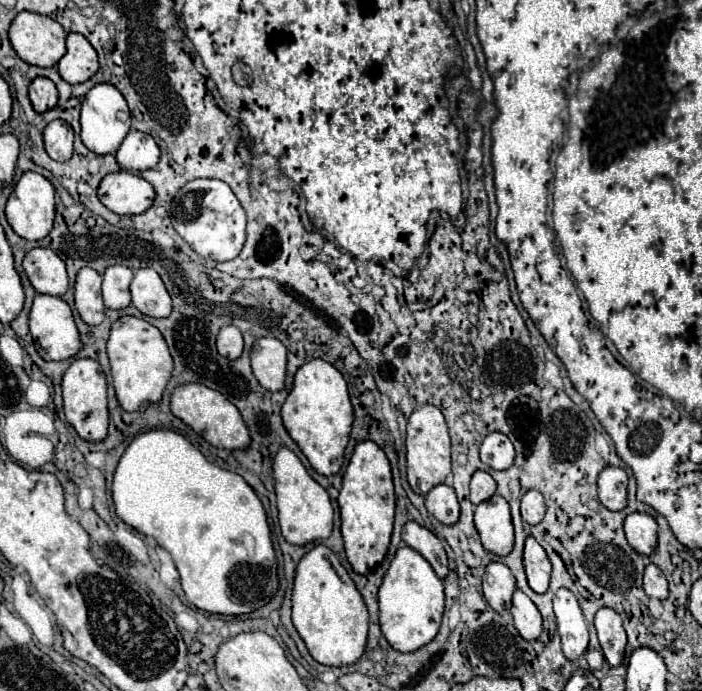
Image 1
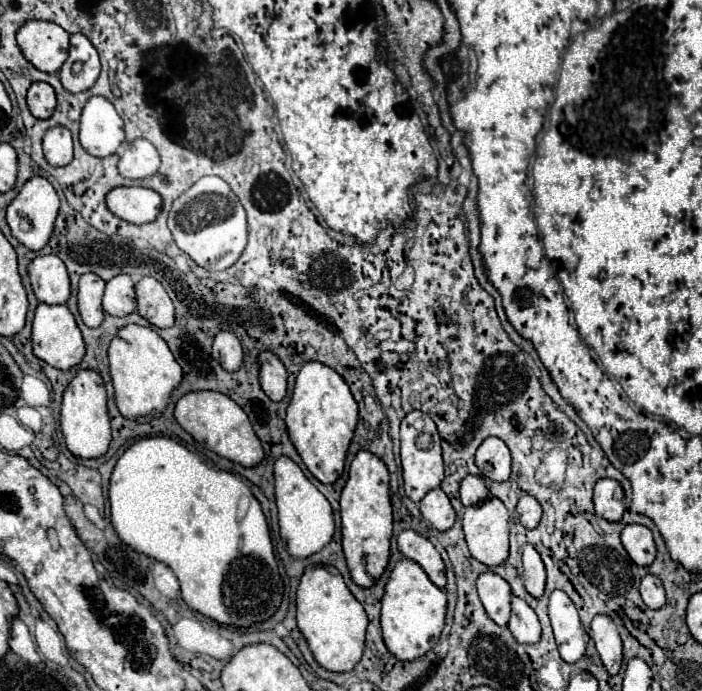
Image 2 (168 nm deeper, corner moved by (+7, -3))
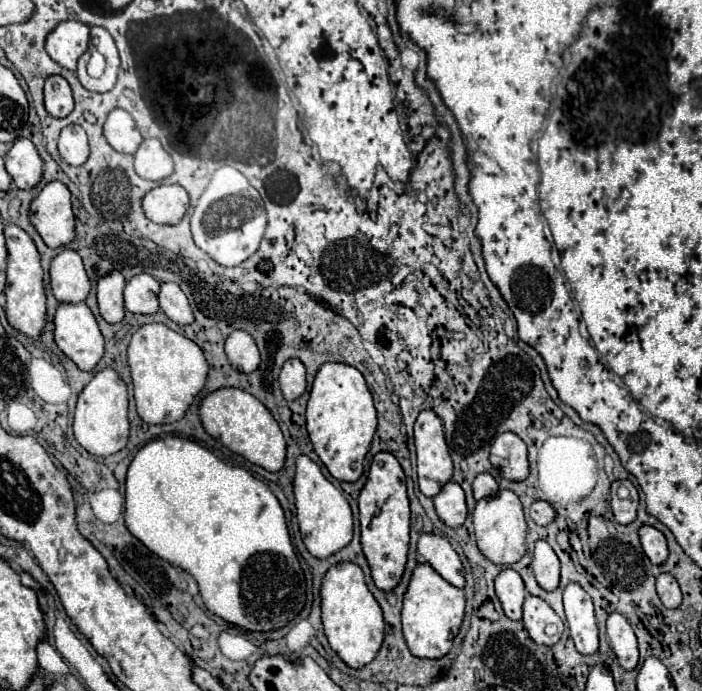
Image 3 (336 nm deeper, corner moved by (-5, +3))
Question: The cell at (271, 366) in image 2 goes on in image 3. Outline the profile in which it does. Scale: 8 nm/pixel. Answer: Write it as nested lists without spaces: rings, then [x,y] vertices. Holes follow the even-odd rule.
[[[288,359],[280,371],[278,381],[286,401],[296,401],[306,391],[306,367],[300,359]]]

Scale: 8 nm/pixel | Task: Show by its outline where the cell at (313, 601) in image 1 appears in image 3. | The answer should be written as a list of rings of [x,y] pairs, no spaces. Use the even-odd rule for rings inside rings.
[[[356,563],[332,565],[322,581],[322,625],[330,647],[340,655],[340,659],[352,667],[360,669],[368,665],[384,641],[384,617],[378,601],[370,593],[364,581],[364,573]]]

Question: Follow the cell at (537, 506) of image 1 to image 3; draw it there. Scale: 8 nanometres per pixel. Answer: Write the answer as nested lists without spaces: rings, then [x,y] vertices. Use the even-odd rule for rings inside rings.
[[[534,501],[530,505],[530,517],[536,525],[548,525],[554,521],[554,509],[546,501]]]

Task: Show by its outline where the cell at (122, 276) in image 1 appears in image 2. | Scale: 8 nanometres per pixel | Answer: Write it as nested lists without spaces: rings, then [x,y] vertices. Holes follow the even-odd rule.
[[[116,275],[106,283],[102,307],[106,313],[124,317],[132,311],[136,311],[136,293],[134,283],[128,275]]]

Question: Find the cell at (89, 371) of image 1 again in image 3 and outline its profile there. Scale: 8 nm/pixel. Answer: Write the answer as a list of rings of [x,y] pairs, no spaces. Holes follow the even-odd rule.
[[[104,369],[78,395],[74,413],[74,437],[76,441],[96,457],[108,457],[126,447],[130,435],[128,421],[128,391],[126,383],[114,369]]]

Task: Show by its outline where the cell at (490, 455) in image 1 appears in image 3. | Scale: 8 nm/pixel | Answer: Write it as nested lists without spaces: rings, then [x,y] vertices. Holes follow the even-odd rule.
[[[502,433],[490,449],[490,463],[500,477],[510,481],[524,481],[530,473],[526,443],[516,433]]]

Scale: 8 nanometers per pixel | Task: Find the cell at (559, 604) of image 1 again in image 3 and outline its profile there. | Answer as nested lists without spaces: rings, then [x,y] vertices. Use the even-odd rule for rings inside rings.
[[[570,583],[564,589],[564,611],[576,649],[584,655],[594,655],[598,651],[598,625],[594,617],[594,605],[590,595],[578,583]]]

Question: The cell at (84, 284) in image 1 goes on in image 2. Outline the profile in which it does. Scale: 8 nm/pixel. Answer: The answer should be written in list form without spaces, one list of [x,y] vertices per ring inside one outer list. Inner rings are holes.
[[[84,273],[78,283],[78,309],[84,325],[98,327],[104,319],[102,311],[102,293],[104,293],[104,281],[98,275]]]

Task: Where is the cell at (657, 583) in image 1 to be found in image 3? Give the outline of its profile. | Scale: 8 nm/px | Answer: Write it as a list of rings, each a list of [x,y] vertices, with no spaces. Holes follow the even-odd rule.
[[[662,573],[662,575],[656,579],[656,591],[658,591],[660,601],[662,601],[668,609],[680,607],[680,603],[682,603],[682,593],[680,593],[680,587],[678,587],[676,579],[674,579],[670,573]]]

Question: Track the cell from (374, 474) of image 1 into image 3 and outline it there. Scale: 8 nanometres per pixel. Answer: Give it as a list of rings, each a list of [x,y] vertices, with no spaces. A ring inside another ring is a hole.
[[[378,453],[372,461],[368,481],[358,497],[362,549],[372,569],[372,579],[378,589],[392,591],[402,579],[408,543],[410,543],[410,501],[406,495],[406,477],[392,453]]]

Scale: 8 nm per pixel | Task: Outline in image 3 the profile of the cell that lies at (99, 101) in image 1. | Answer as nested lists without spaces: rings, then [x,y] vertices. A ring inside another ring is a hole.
[[[114,109],[108,115],[108,119],[104,123],[104,135],[116,151],[128,153],[128,155],[134,153],[142,143],[142,135],[136,129],[134,119],[124,109]]]

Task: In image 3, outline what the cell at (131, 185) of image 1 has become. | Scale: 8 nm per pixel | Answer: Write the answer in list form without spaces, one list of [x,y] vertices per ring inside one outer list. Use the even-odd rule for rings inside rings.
[[[160,185],[146,193],[142,207],[150,221],[158,225],[176,225],[188,211],[190,197],[180,185]]]

